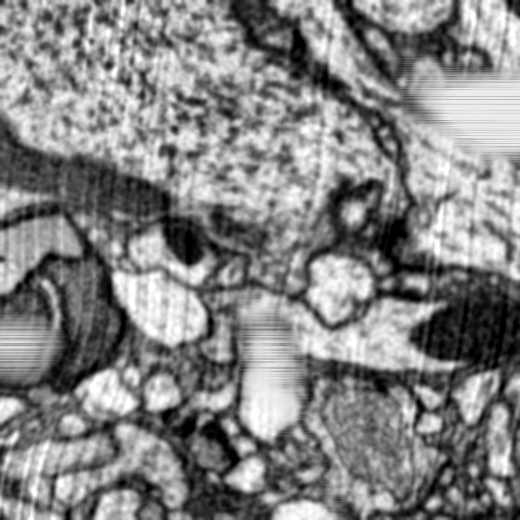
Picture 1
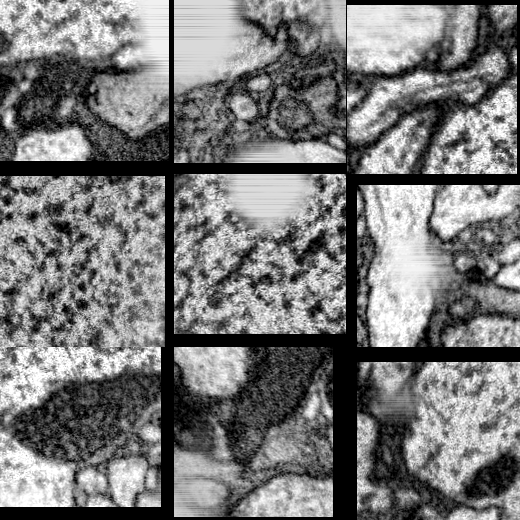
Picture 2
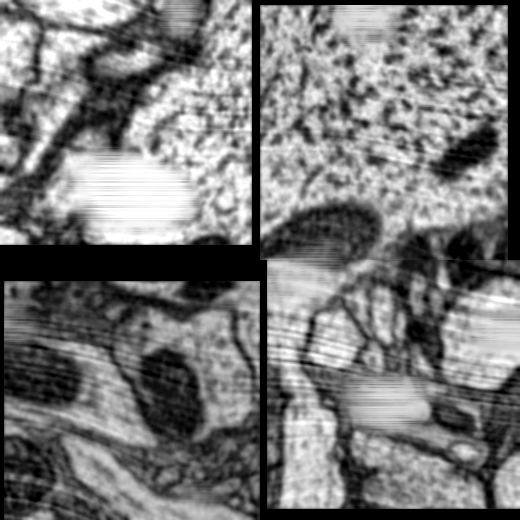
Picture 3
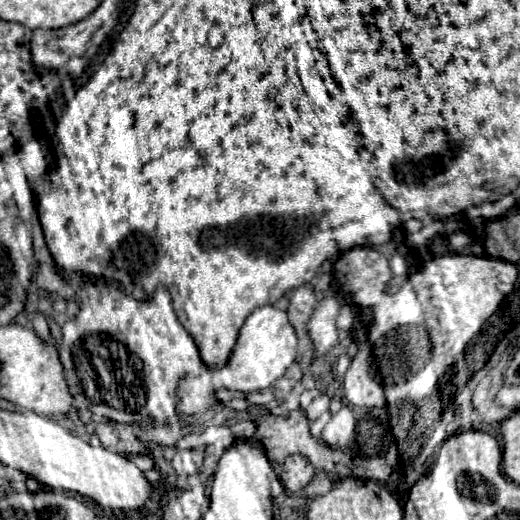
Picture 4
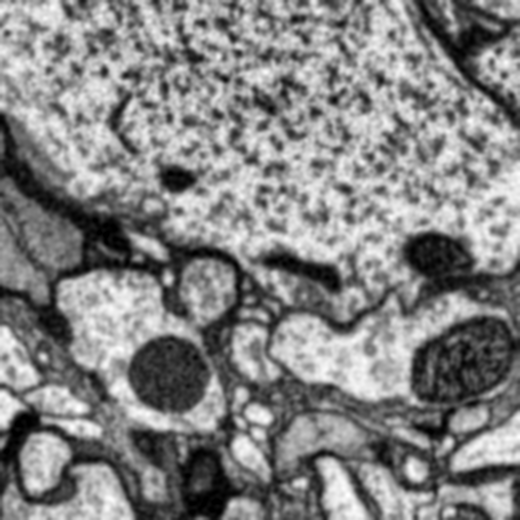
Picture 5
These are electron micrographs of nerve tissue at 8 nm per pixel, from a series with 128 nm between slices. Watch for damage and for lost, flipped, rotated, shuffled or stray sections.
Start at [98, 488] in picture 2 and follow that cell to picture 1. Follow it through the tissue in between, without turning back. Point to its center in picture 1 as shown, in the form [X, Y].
[230, 276]

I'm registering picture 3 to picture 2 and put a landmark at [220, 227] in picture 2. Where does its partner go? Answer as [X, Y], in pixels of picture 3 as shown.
[269, 56]

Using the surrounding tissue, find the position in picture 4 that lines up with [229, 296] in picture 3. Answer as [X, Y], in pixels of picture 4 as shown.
[166, 265]

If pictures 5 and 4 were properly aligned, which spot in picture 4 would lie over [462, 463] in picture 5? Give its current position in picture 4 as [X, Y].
[115, 484]

